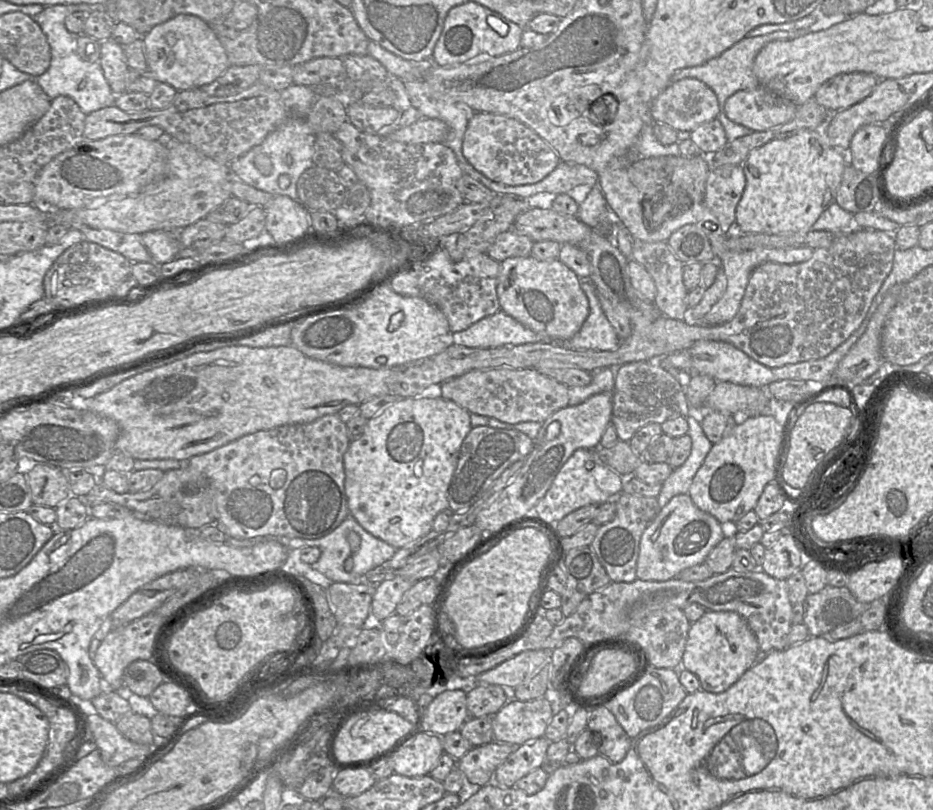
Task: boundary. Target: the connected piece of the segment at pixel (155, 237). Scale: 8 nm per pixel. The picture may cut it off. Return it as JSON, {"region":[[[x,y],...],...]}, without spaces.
{"region":[[[149,231],[140,235],[140,241],[157,265],[174,260],[182,248],[178,240],[178,232]]]}

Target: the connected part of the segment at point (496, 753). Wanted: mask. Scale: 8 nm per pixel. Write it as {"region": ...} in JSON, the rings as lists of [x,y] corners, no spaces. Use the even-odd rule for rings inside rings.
{"region":[[[490,742],[480,746],[472,747],[464,756],[457,760],[456,768],[461,771],[465,779],[472,784],[477,784],[479,786],[485,786],[494,777],[494,772],[497,767],[515,750],[515,747],[509,743],[499,743],[499,742]]]}

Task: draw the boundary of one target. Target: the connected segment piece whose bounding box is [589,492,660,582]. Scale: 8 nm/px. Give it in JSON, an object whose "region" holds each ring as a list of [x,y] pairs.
{"region":[[[621,492],[613,500],[616,504],[614,519],[598,527],[589,546],[597,555],[612,582],[633,582],[637,579],[636,564],[642,533],[658,514],[660,507],[657,497],[630,495]]]}

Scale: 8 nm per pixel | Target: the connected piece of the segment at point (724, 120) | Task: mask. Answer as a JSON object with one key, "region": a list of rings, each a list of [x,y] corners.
{"region":[[[817,21],[814,25],[806,29],[787,30],[787,31],[775,31],[768,34],[763,34],[754,37],[744,37],[730,48],[722,52],[719,56],[712,58],[699,66],[682,68],[674,72],[671,77],[671,82],[679,81],[684,78],[696,78],[704,82],[709,88],[716,94],[719,102],[719,113],[717,119],[724,127],[726,137],[728,141],[732,141],[744,135],[750,134],[752,131],[740,124],[731,121],[725,114],[725,102],[726,100],[741,90],[753,90],[760,86],[755,74],[753,73],[754,60],[759,51],[769,42],[780,39],[793,39],[799,36],[805,35],[810,32],[826,29],[823,21]]]}

